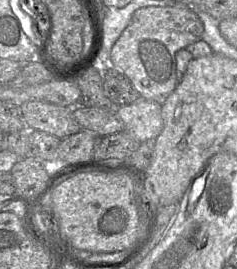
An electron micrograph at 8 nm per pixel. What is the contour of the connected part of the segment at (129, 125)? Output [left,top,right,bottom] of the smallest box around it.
[116,97,161,142]

